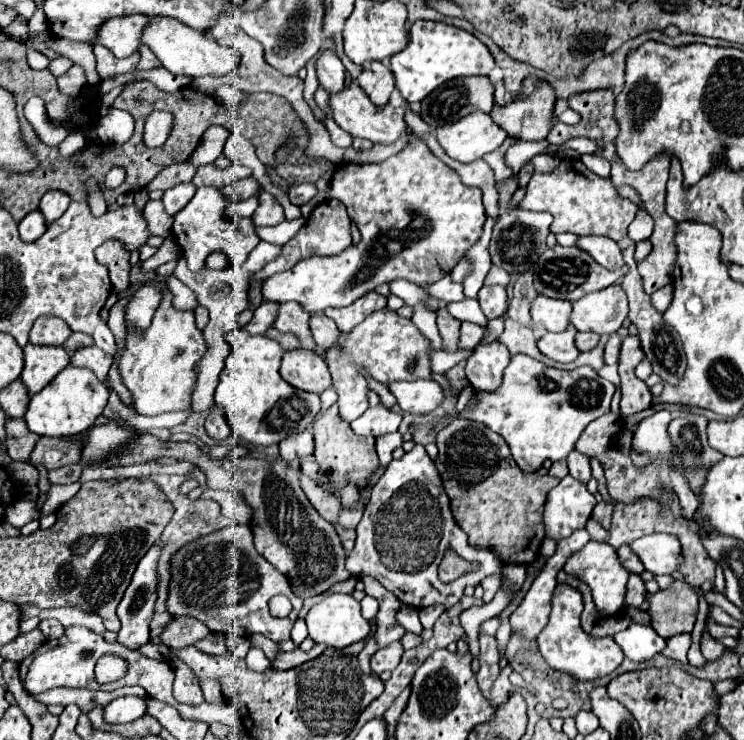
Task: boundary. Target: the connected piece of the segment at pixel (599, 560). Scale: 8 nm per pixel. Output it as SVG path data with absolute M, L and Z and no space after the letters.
M590 540L582 550L572 554L572 558L564 564L566 572L572 572L580 576L588 586L592 588L594 602L598 610L604 610L604 614L616 614L620 606L624 606L624 596L626 596L626 582L630 572L620 564L616 550L608 542L594 542Z

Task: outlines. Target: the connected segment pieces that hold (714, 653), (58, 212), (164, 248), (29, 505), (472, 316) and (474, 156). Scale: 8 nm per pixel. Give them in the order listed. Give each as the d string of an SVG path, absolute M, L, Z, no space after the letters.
M704 626L704 632L702 632L702 654L708 658L708 660L714 660L718 658L722 652L724 652L724 646L720 642L716 642L710 632L708 632L708 626Z
M48 190L40 200L40 212L44 214L46 222L54 222L60 218L70 204L70 196L62 190Z
M164 238L164 244L158 248L158 252L152 258L148 258L144 262L142 268L144 270L154 270L160 264L164 264L168 260L178 260L178 258L180 258L180 246L174 242L174 238Z
M18 500L18 502L10 504L4 512L4 520L10 522L12 526L16 526L16 528L22 528L30 520L38 520L38 518L40 518L40 512L36 510L36 504L34 502L24 502L24 500Z
M462 300L462 302L448 302L446 304L446 308L448 308L448 312L454 316L454 318L458 318L458 320L468 320L468 322L476 322L486 330L486 324L488 324L488 320L482 312L482 308L480 308L480 304L476 302L476 300Z
M472 112L454 124L440 126L436 138L450 158L468 164L494 152L508 134L490 118L490 114Z

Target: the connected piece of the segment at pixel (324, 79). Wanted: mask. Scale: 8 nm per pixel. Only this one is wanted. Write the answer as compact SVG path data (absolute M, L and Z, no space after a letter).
M328 50L324 52L318 62L316 62L316 74L320 80L320 86L328 92L328 94L338 94L344 88L348 88L350 82L350 74L344 68L344 64L340 62L340 58Z

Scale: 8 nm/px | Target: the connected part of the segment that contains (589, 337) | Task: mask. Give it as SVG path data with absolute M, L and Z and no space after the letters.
M578 332L578 334L576 334L576 346L578 346L578 350L582 350L582 352L588 352L588 350L596 348L598 342L600 342L600 336L594 334L594 332Z

